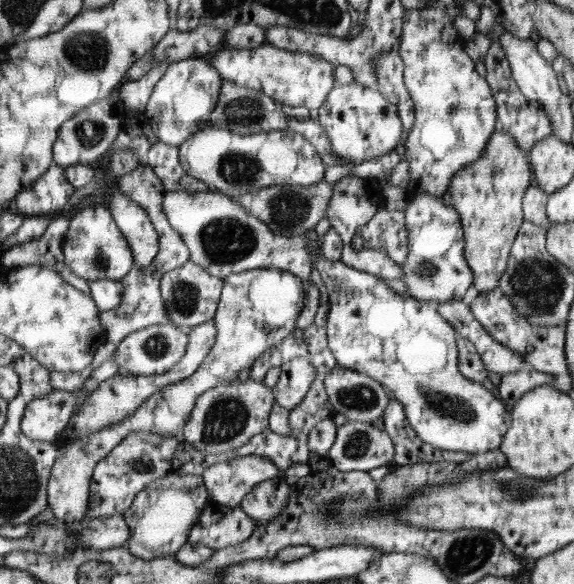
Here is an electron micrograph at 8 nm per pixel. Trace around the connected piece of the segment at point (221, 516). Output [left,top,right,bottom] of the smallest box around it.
[189,500,256,551]

